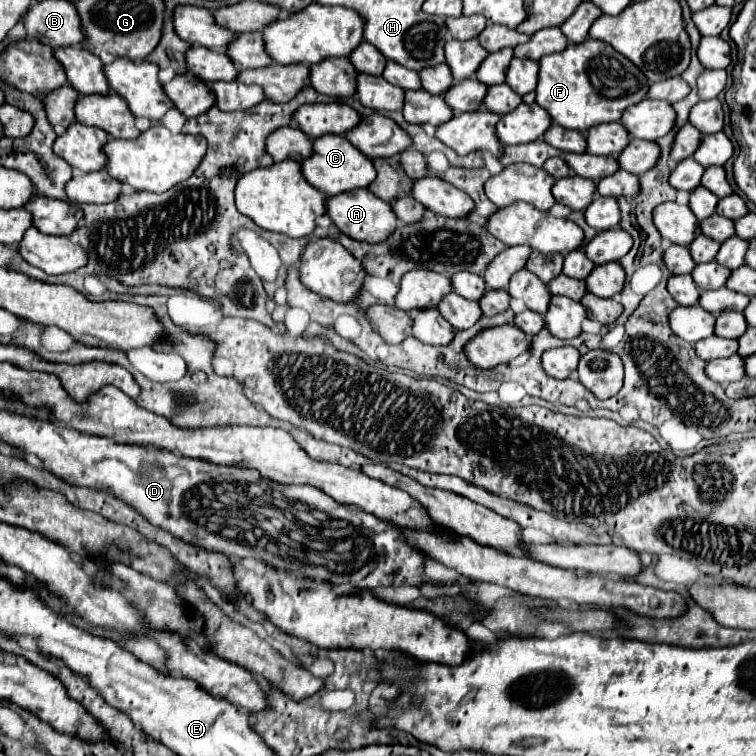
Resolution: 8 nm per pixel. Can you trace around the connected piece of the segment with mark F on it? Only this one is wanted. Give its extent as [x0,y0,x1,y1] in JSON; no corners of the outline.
[536,37,648,131]

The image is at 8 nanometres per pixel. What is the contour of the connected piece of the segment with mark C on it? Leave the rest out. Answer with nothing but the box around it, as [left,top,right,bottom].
[300,133,376,195]

